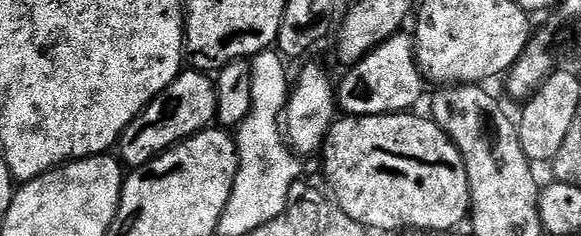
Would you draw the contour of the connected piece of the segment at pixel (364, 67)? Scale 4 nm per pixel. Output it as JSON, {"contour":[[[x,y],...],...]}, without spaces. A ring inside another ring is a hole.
{"contour":[[[398,33],[392,35],[383,43],[377,44],[365,58],[348,68],[345,80],[339,83],[339,107],[346,116],[395,114],[408,112],[416,108],[415,105],[421,99],[421,94],[427,86],[421,73],[421,67],[417,63],[417,49],[412,34]]]}

